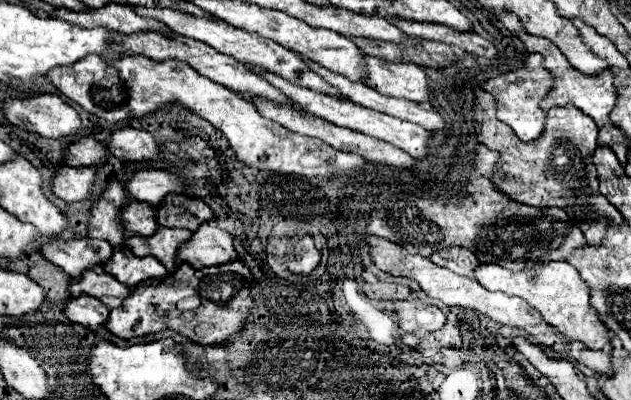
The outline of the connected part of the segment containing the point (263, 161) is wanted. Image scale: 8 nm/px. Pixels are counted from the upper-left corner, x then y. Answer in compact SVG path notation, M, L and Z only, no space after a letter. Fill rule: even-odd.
M130 54L108 66L100 56L86 56L72 66L54 68L48 72L48 78L72 102L112 124L128 124L130 120L154 114L164 106L180 104L218 128L228 138L236 158L258 170L298 174L304 178L340 178L342 170L358 168L360 156L340 152L316 138L286 130L284 126L258 114L254 104L240 98L232 90L210 82L208 78L200 78L200 74L184 62L152 62L140 54ZM98 70L106 72L98 76Z

